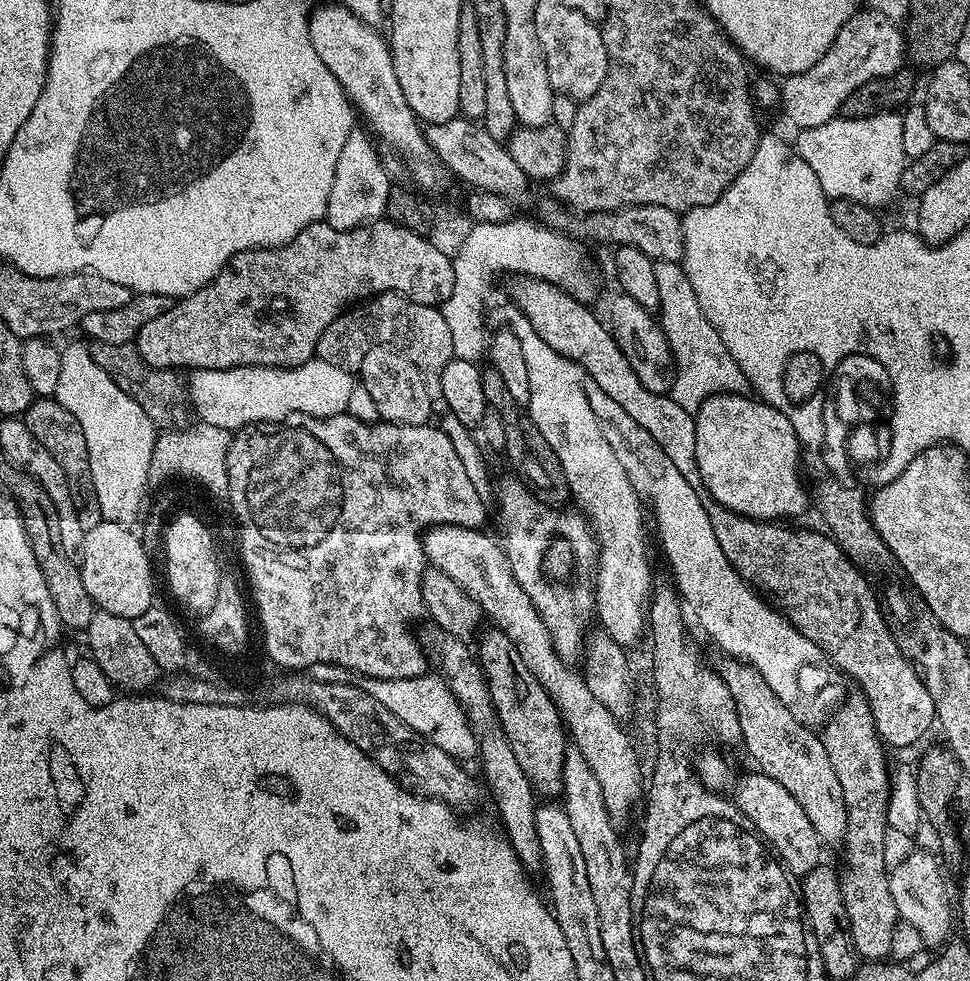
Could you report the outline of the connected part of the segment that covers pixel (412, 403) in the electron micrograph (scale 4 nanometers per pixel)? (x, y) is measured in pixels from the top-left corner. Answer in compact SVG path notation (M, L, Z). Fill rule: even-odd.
M372 348L370 354L362 358L358 380L370 390L381 421L389 424L427 424L433 419L432 395L424 375L418 366L411 364L408 357L396 349Z

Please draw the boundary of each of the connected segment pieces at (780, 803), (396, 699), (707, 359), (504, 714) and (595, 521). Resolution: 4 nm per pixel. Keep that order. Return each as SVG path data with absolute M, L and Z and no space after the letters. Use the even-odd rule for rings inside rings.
M751 770L736 784L736 793L734 799L736 805L754 822L754 826L760 835L768 841L768 847L773 849L777 856L780 857L780 863L792 873L793 877L802 878L814 870L822 862L820 848L822 841L810 826L810 818L806 818L806 810L798 806L794 796L780 782L774 782L764 772Z
M425 674L406 679L374 679L361 677L358 686L376 698L416 733L434 742L456 760L472 761L479 755L479 737L468 723L467 712L456 695L449 690L447 681L436 674Z
M654 260L652 265L660 299L660 329L666 334L666 342L676 363L676 377L672 379L673 389L716 388L712 390L727 390L736 396L749 395L746 374L742 374L742 366L738 366L730 350L726 350L718 330L710 326L710 318L702 314L702 306L698 306L698 294L694 294L694 286L690 286L690 278L683 263Z
M495 626L489 627L489 629L489 632L480 640L478 659L480 668L488 680L488 689L496 711L496 718L504 730L504 737L508 739L510 750L514 750L514 758L518 758L518 766L522 766L522 774L526 774L533 789L537 793L541 794L542 792L546 798L559 797L564 786L564 758L566 755L566 747L564 748L566 725L560 719L560 710L556 703L548 697L548 692L538 682L538 678L534 678L534 674L530 674L530 666L526 666L526 662L522 662L522 654L518 654L514 642L510 642L508 635Z
M513 309L512 317L506 322L506 328L517 336L522 344L522 351L526 358L526 367L530 374L530 400L526 405L528 412L532 415L534 426L538 426L538 430L542 430L542 438L546 438L546 442L550 442L550 446L554 450L554 454L558 454L558 462L562 462L562 470L564 477L568 483L569 493L574 497L579 506L579 509L584 512L588 518L589 524L592 525L595 534L596 542L600 545L600 559L594 577L594 587L596 590L596 611L595 615L600 616L599 624L602 630L612 638L614 642L618 642L625 650L631 649L631 644L636 644L640 640L640 635L645 635L646 625L649 616L650 597L654 587L654 579L652 580L652 564L648 561L648 540L644 537L644 514L646 518L646 508L642 503L640 496L634 490L634 486L630 486L630 478L626 478L626 470L622 470L622 465L618 462L618 458L614 454L614 450L610 450L610 442L606 442L606 438L602 435L602 426L598 426L598 418L594 418L594 410L590 410L590 402L586 402L586 394L584 393L584 381L586 379L585 369L581 368L579 364L574 363L571 358L558 354L550 346L546 346L540 335L534 330L534 326L530 326L530 322L525 319L520 309Z

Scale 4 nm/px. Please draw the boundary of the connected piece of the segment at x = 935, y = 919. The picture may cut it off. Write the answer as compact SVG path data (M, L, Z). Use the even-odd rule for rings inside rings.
M914 850L906 862L902 862L888 874L890 894L894 894L896 915L918 930L923 943L940 946L949 939L948 931L954 928L954 908L948 905L948 888L940 873L941 861L935 851ZM937 860L937 861L936 861ZM948 936L948 937L947 937Z

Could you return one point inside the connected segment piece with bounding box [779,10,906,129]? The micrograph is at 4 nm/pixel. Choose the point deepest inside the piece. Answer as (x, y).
(869, 46)

